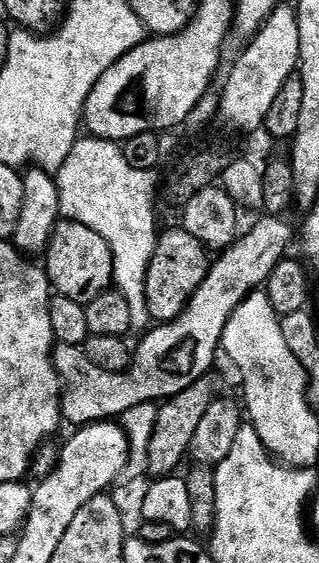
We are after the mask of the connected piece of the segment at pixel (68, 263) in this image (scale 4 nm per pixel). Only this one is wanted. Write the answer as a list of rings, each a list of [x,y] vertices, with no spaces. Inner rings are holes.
[[[57,221],[44,259],[42,268],[48,274],[48,284],[55,296],[74,299],[74,303],[85,306],[113,288],[114,259],[110,247],[98,231],[90,231],[90,227],[82,227],[82,223]]]

